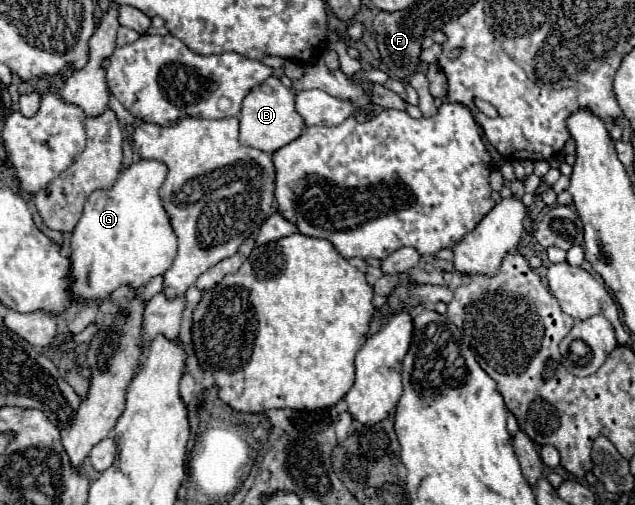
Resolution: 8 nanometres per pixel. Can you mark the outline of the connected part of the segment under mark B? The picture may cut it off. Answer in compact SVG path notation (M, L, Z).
M269 76L269 80L261 82L257 88L251 88L245 96L239 116L239 142L243 146L259 148L267 154L273 154L277 148L301 136L303 128L305 122L295 110L295 94L277 76Z

